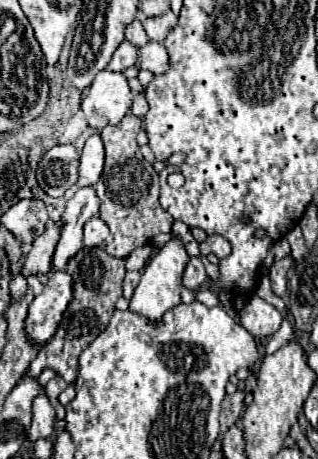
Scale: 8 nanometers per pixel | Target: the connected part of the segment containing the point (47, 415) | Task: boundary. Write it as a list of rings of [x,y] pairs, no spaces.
[[[40,393],[32,401],[32,427],[30,427],[30,441],[36,441],[40,437],[50,437],[54,431],[54,417],[56,411],[46,397],[46,393]]]

